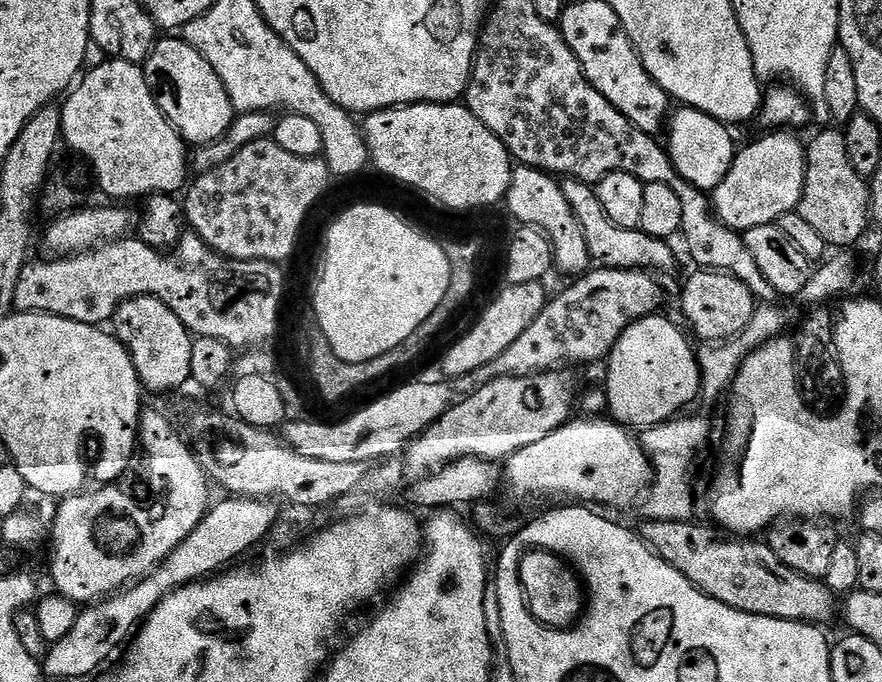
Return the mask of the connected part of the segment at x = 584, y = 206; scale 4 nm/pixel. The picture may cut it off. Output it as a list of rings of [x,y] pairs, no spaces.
[[[565,179],[560,189],[562,194],[566,194],[566,202],[570,202],[570,210],[574,210],[578,226],[582,226],[582,234],[586,236],[586,246],[599,267],[638,268],[661,274],[660,272],[668,272],[675,266],[676,256],[672,253],[671,243],[668,240],[647,236],[645,232],[634,228],[617,228],[614,222],[610,222],[610,218],[598,202],[593,185],[581,180]]]

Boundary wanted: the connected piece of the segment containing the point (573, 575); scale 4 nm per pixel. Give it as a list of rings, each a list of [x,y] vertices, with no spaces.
[[[540,549],[525,551],[520,559],[519,580],[525,604],[539,624],[566,630],[581,619],[586,607],[586,594],[575,569],[560,556]]]

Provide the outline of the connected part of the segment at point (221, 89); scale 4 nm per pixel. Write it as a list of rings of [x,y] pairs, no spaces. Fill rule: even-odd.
[[[176,38],[157,39],[152,47],[152,53],[142,65],[146,82],[156,96],[162,114],[174,125],[185,145],[209,144],[230,130],[238,113],[230,102],[230,94],[226,94],[226,86],[222,86],[222,78],[214,74],[214,66],[210,66],[210,62],[206,62],[206,58],[202,58],[187,40],[172,39]]]

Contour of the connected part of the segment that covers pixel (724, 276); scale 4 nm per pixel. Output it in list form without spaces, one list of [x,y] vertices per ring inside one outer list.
[[[696,270],[693,273],[685,282],[684,294],[680,298],[680,306],[688,319],[687,327],[692,327],[704,342],[729,340],[746,330],[758,307],[757,298],[750,286],[746,286],[746,282],[738,282],[738,278],[729,276],[727,272]]]

